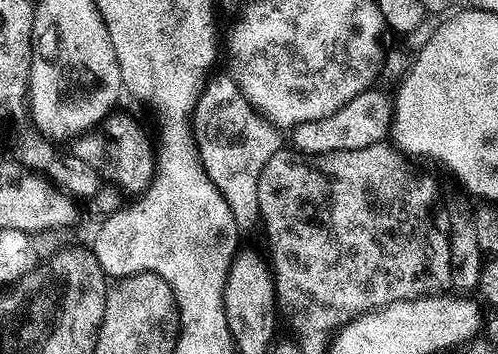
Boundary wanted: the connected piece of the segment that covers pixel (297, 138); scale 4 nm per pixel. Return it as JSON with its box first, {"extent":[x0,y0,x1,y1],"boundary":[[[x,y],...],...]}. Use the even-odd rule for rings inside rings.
{"extent":[292,89,393,157],"boundary":[[[370,89],[359,93],[347,105],[339,108],[334,115],[319,117],[315,121],[300,123],[292,128],[292,146],[305,157],[314,155],[326,155],[336,151],[350,151],[351,149],[363,149],[382,142],[389,131],[389,125],[393,119],[393,105],[390,96],[383,95],[376,89]]]}

